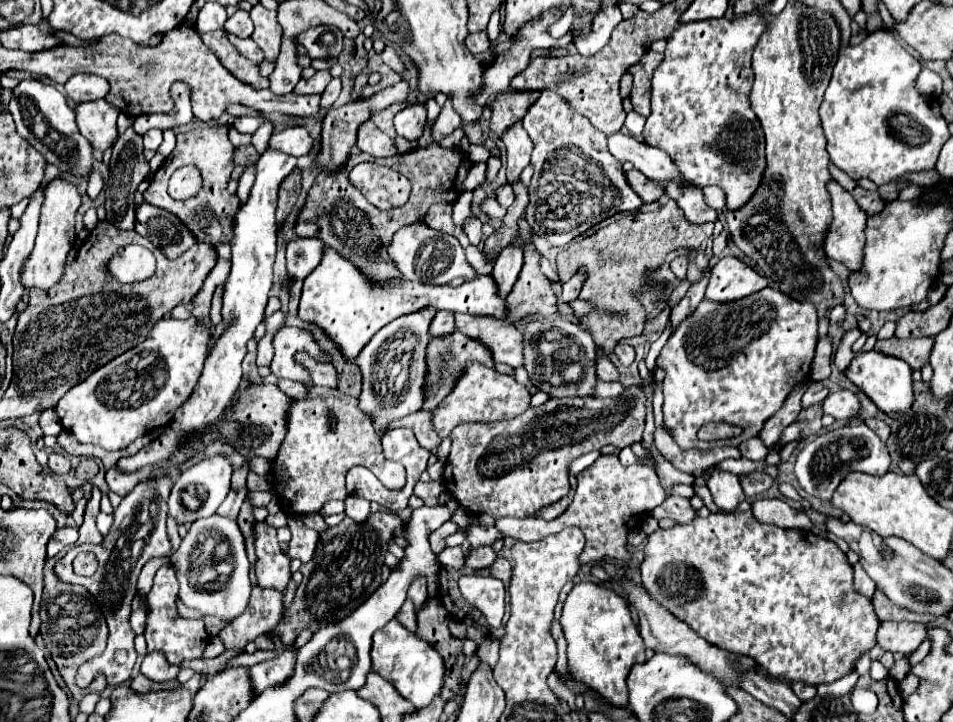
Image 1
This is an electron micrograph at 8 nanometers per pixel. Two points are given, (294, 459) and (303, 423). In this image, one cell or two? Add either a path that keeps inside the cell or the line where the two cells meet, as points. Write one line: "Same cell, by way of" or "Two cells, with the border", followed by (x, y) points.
Same cell, by way of (302, 441)

